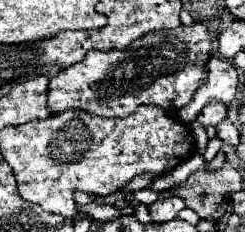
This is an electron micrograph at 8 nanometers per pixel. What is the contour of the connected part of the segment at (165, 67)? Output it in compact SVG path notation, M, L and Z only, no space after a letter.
M194 21L192 25L178 25L176 29L158 29L142 35L140 39L132 41L124 49L114 51L88 51L86 57L54 75L48 83L48 101L50 115L60 115L68 109L80 109L90 115L98 117L126 117L136 111L140 105L156 105L162 109L168 109L174 105L174 109L182 109L190 99L194 97L194 91L202 85L202 79L206 79L206 59L212 57L212 37L202 21Z

